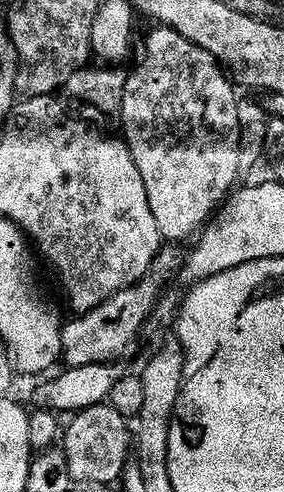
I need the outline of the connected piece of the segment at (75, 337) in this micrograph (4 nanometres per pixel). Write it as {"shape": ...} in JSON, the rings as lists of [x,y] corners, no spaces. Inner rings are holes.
{"shape":[[[169,244],[163,246],[158,256],[152,261],[152,265],[148,269],[148,273],[144,273],[144,277],[140,277],[140,281],[133,283],[131,287],[125,287],[120,293],[116,293],[112,297],[108,297],[108,301],[104,301],[96,309],[79,314],[74,320],[67,322],[62,328],[62,355],[61,362],[66,367],[83,367],[84,365],[107,365],[113,364],[113,359],[118,359],[130,346],[134,343],[134,338],[142,331],[142,326],[150,319],[150,314],[158,307],[158,302],[162,299],[162,294],[166,291],[166,286],[173,281],[181,272],[185,258],[185,250],[181,250],[181,246],[177,244]]]}

